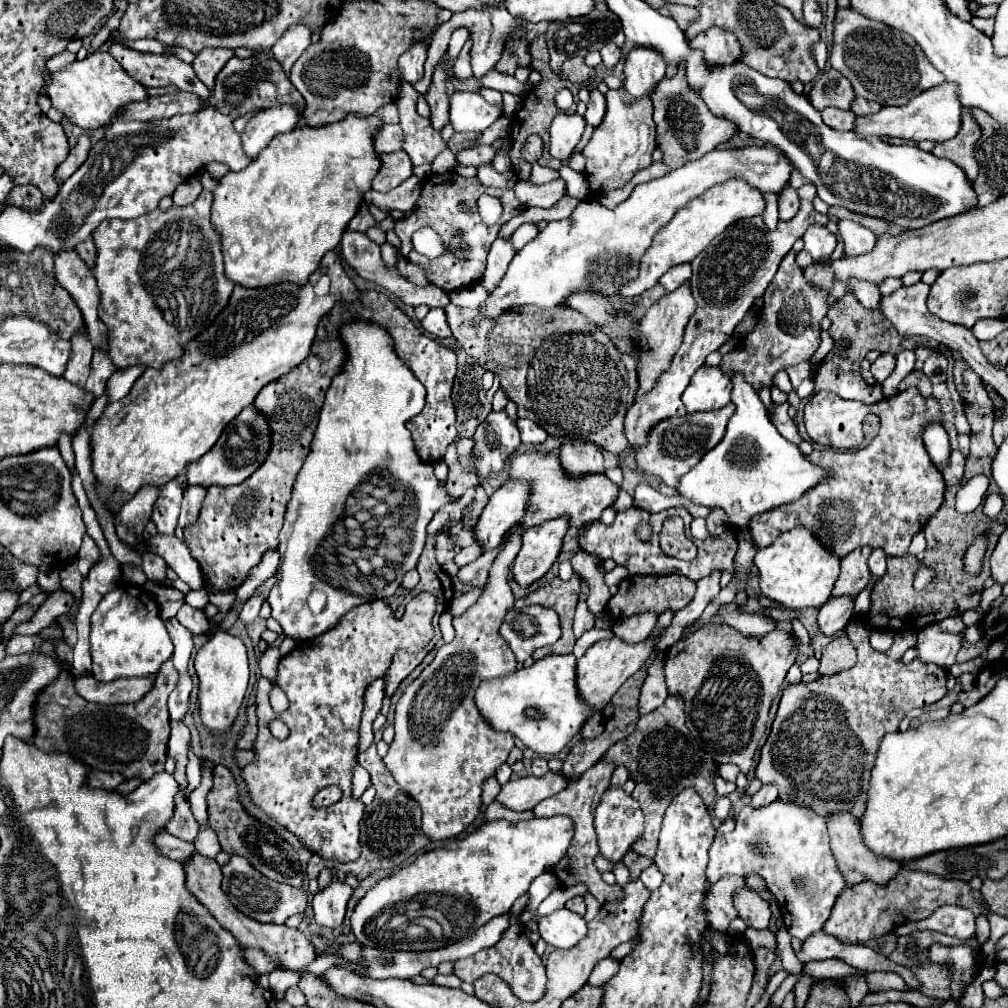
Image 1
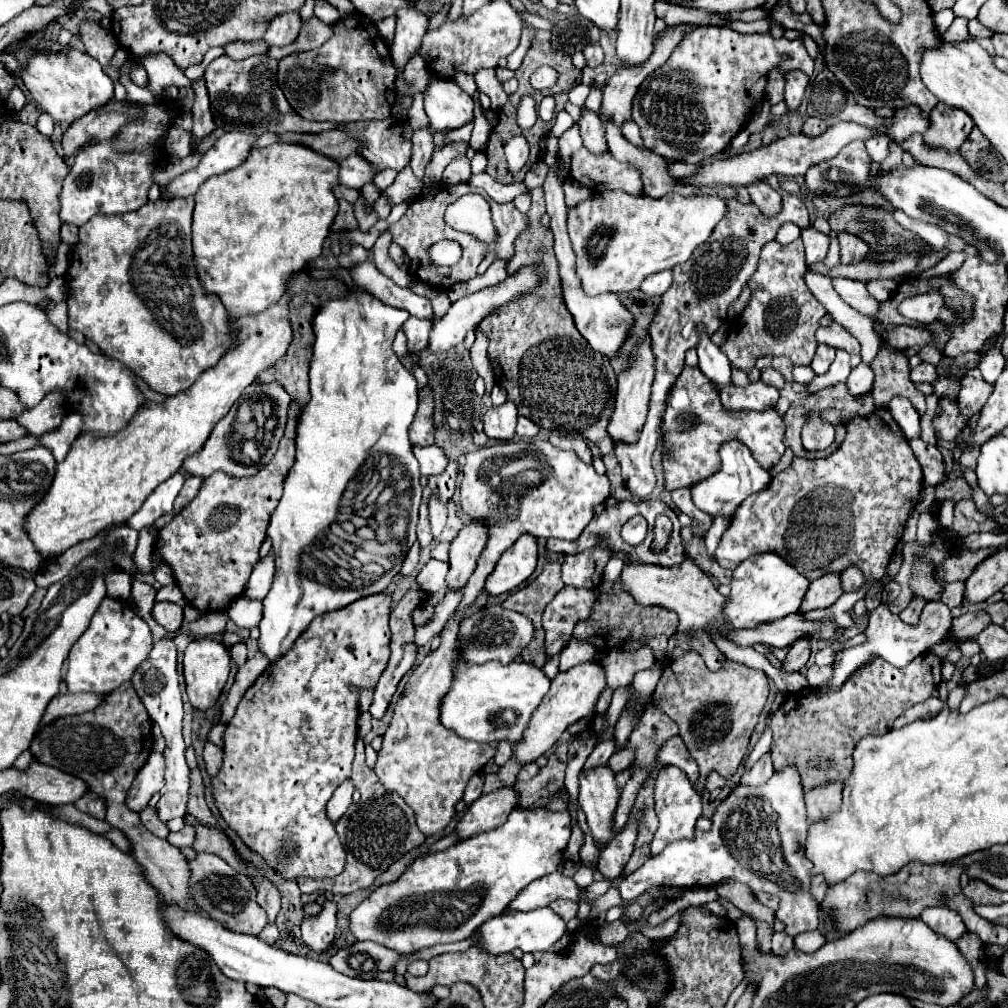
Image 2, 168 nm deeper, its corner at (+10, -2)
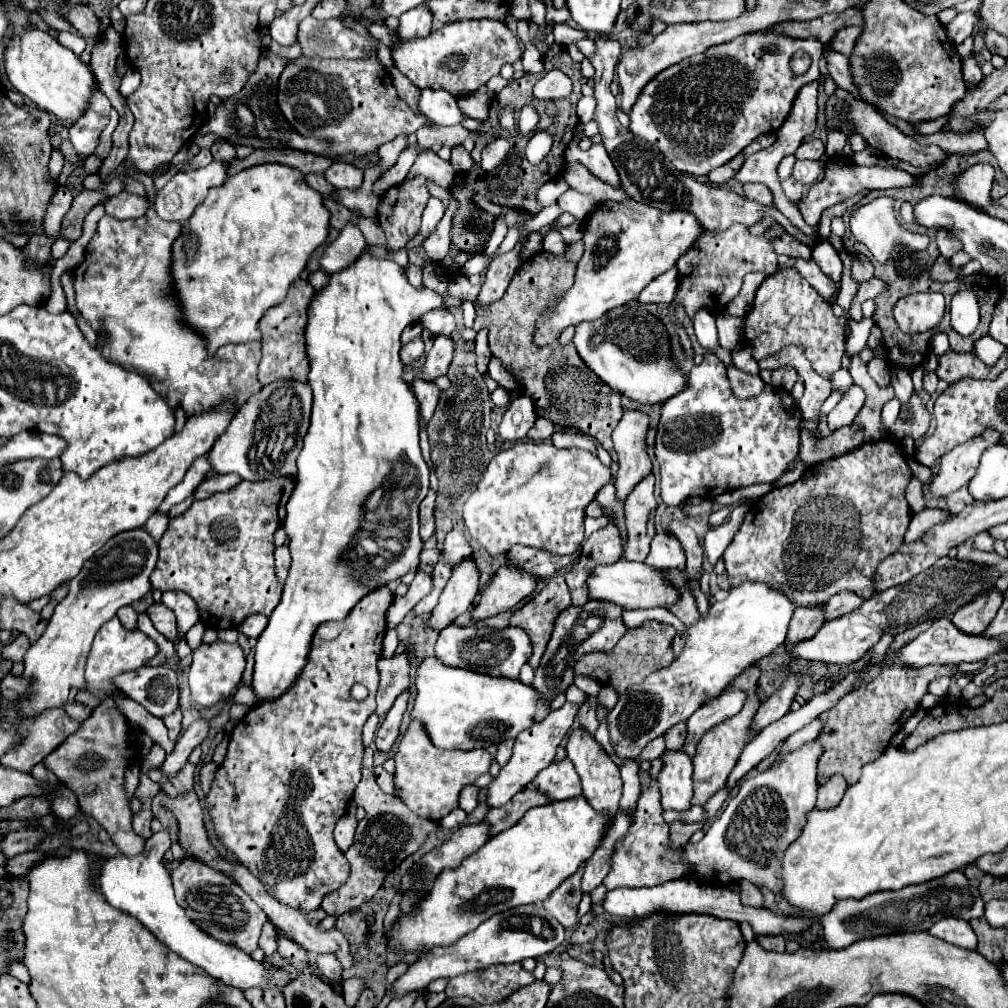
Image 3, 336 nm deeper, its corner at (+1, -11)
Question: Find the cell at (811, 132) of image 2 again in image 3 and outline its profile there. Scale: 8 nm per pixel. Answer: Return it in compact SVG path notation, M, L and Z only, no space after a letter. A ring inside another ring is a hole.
M812 138L812 140L802 142L794 154L796 154L796 158L816 160L816 158L822 158L824 152L826 152L826 144L822 140L818 140L818 138Z

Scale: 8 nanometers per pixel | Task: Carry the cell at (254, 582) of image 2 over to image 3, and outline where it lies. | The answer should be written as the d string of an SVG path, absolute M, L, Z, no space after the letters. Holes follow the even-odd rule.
M284 544L282 548L276 550L276 576L280 584L284 584L288 576L288 568L290 568L290 552L288 552L288 546Z

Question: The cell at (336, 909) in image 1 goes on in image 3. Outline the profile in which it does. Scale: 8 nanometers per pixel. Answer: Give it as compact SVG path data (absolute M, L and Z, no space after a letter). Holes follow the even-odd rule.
M318 954L316 966L326 978L330 978L334 988L340 988L344 968L342 968L342 964L338 964L338 956L334 956L334 954Z

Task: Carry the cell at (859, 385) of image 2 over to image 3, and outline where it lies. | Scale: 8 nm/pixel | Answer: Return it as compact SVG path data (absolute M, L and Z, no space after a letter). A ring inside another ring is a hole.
M852 386L850 390L846 390L844 398L840 400L840 404L828 414L828 426L830 426L830 430L842 428L846 424L852 424L854 416L864 406L864 400L866 400L866 392L860 386Z

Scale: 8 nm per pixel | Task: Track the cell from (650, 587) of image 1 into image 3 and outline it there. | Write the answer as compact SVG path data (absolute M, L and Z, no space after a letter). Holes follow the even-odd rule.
M648 622L642 624L640 628L628 630L618 646L612 652L594 652L594 654L586 654L578 660L578 664L574 666L574 674L586 674L596 678L598 682L616 688L616 692L626 692L630 686L640 684L646 676L650 676L650 672L658 672L658 668L664 668L666 664L674 662L674 654L672 654L672 640L676 636L676 630L670 628L670 624L658 624L658 622Z

